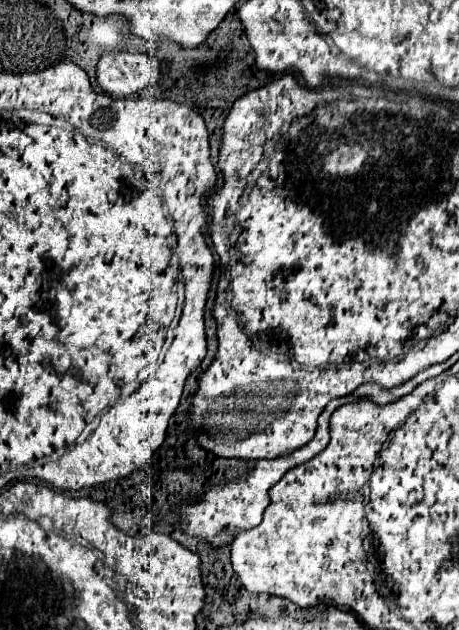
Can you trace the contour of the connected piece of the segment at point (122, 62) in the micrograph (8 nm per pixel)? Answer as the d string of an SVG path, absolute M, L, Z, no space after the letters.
M104 52L96 62L96 82L112 96L130 96L158 82L160 64L146 54Z

